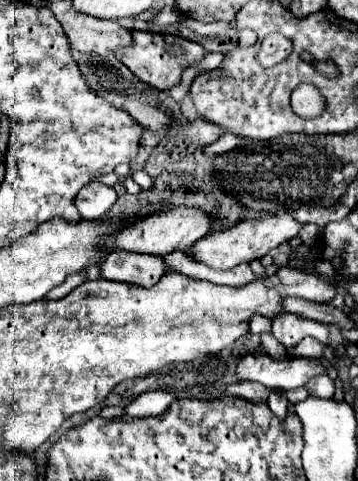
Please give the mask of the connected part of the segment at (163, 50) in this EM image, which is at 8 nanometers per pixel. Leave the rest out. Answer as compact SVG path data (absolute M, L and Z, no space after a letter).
M135 31L133 33L133 47L123 49L119 53L121 63L133 73L137 75L143 83L157 87L159 91L167 91L175 85L181 83L181 75L187 67L195 67L199 65L199 61L205 57L205 49L199 43L187 41L183 37L175 37L175 35L153 35L153 33L141 33Z

